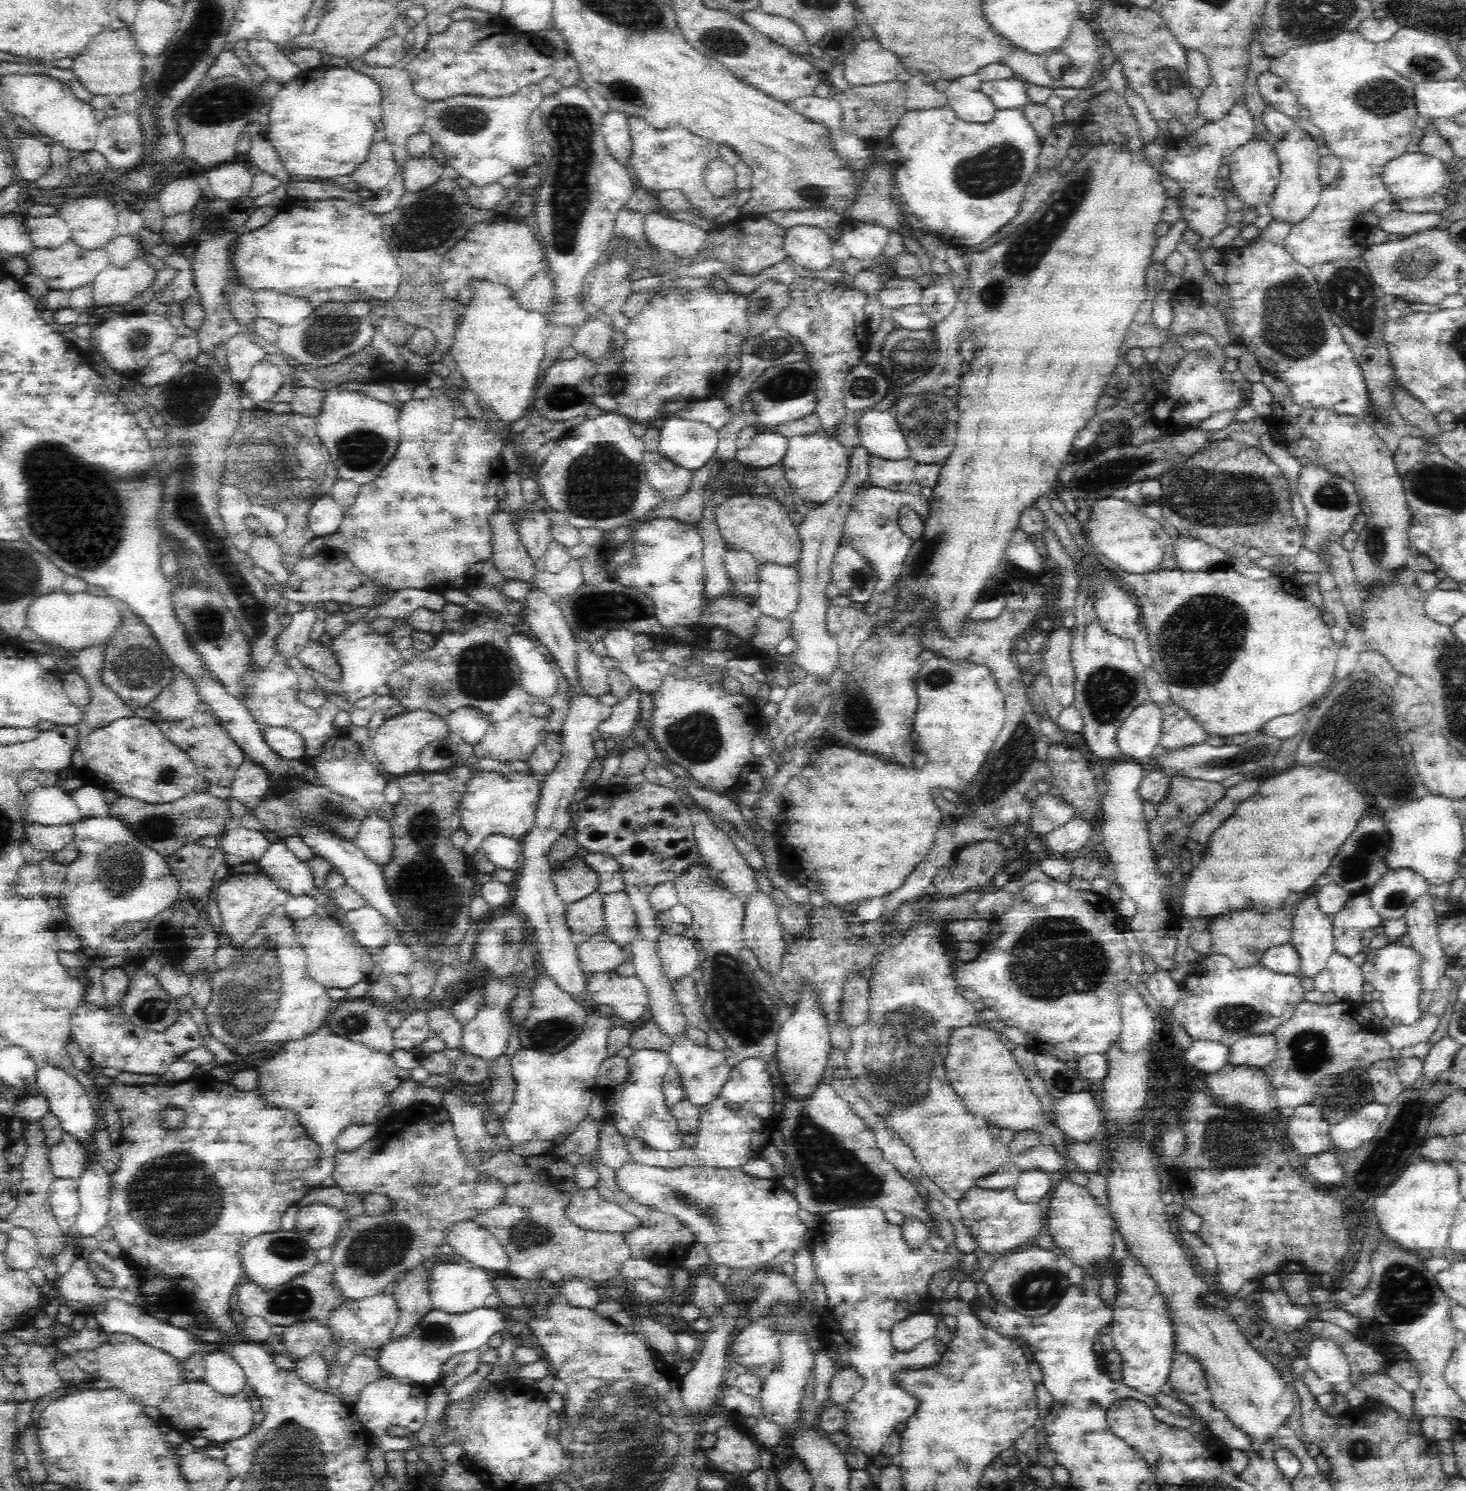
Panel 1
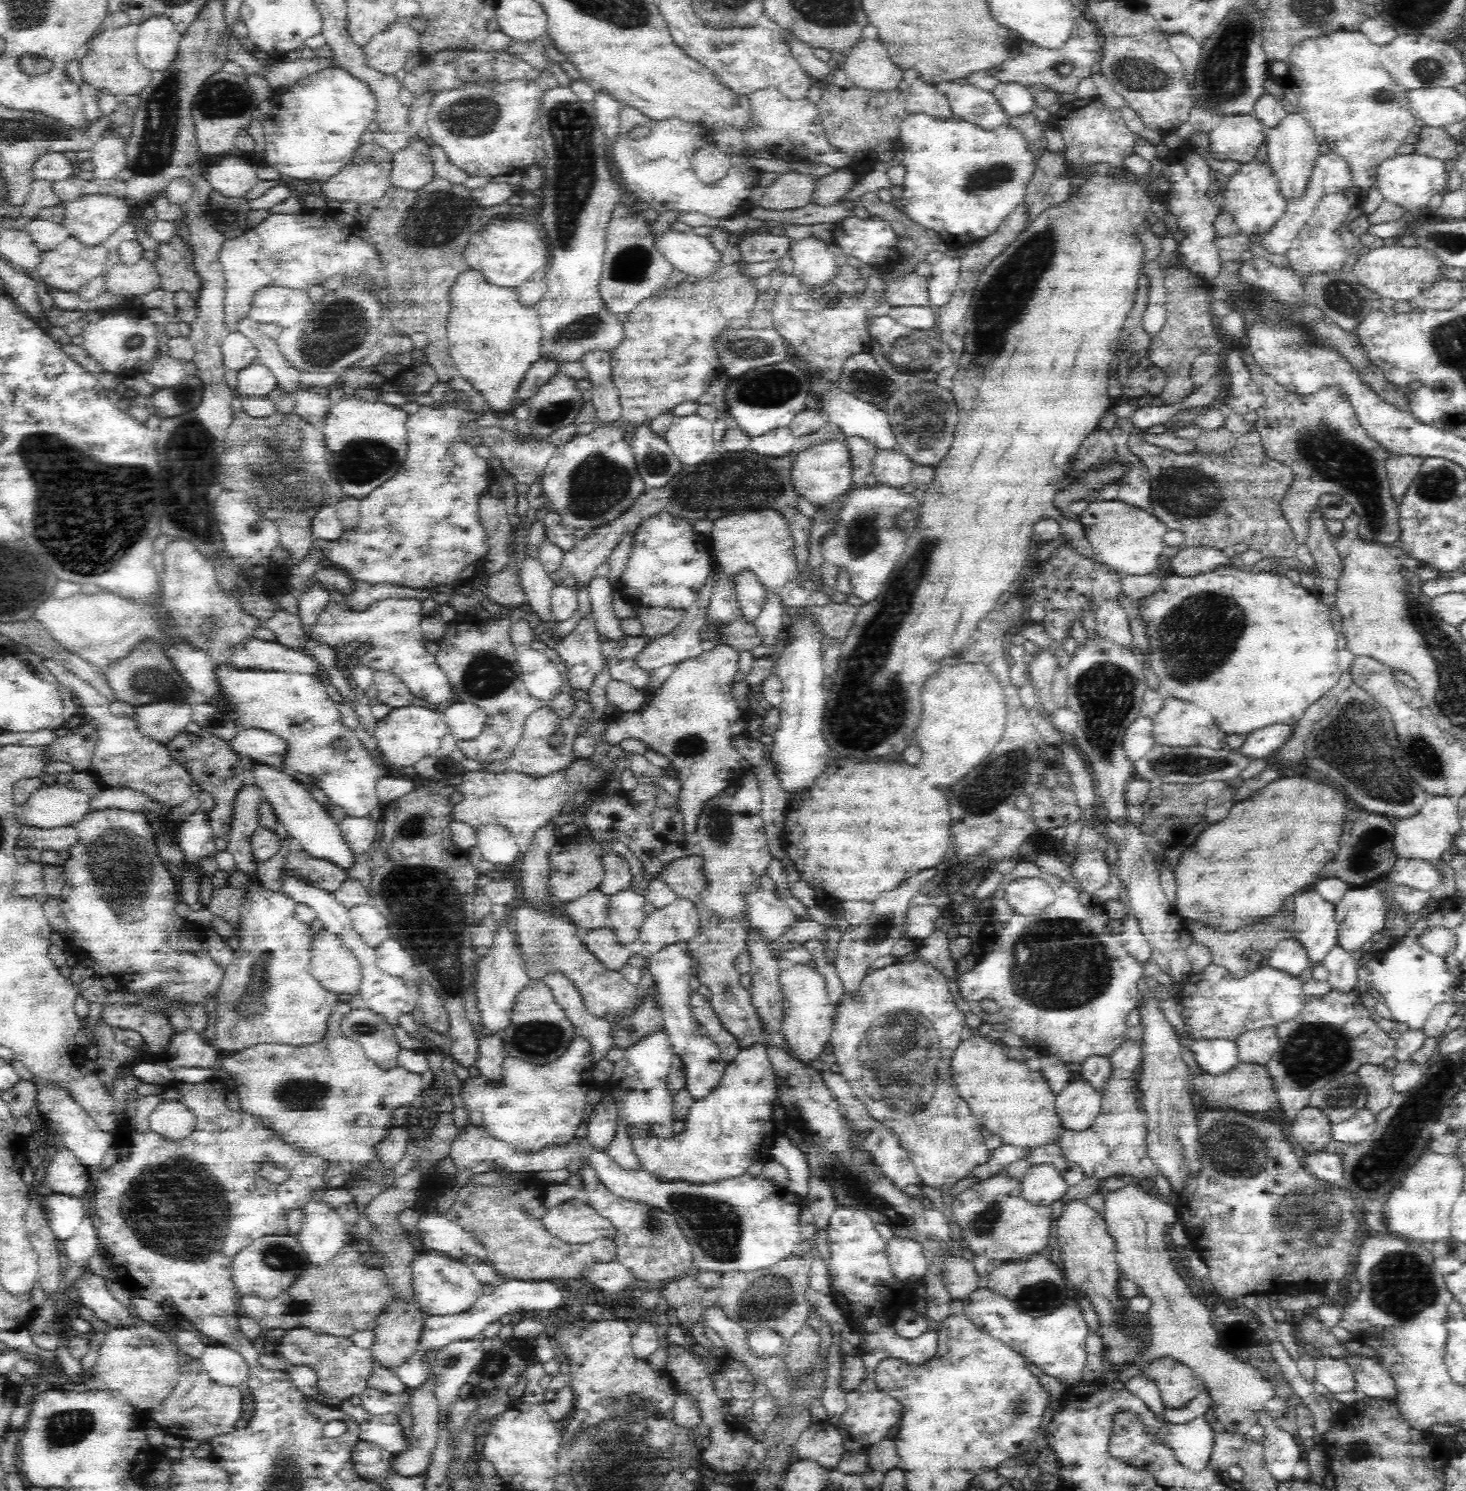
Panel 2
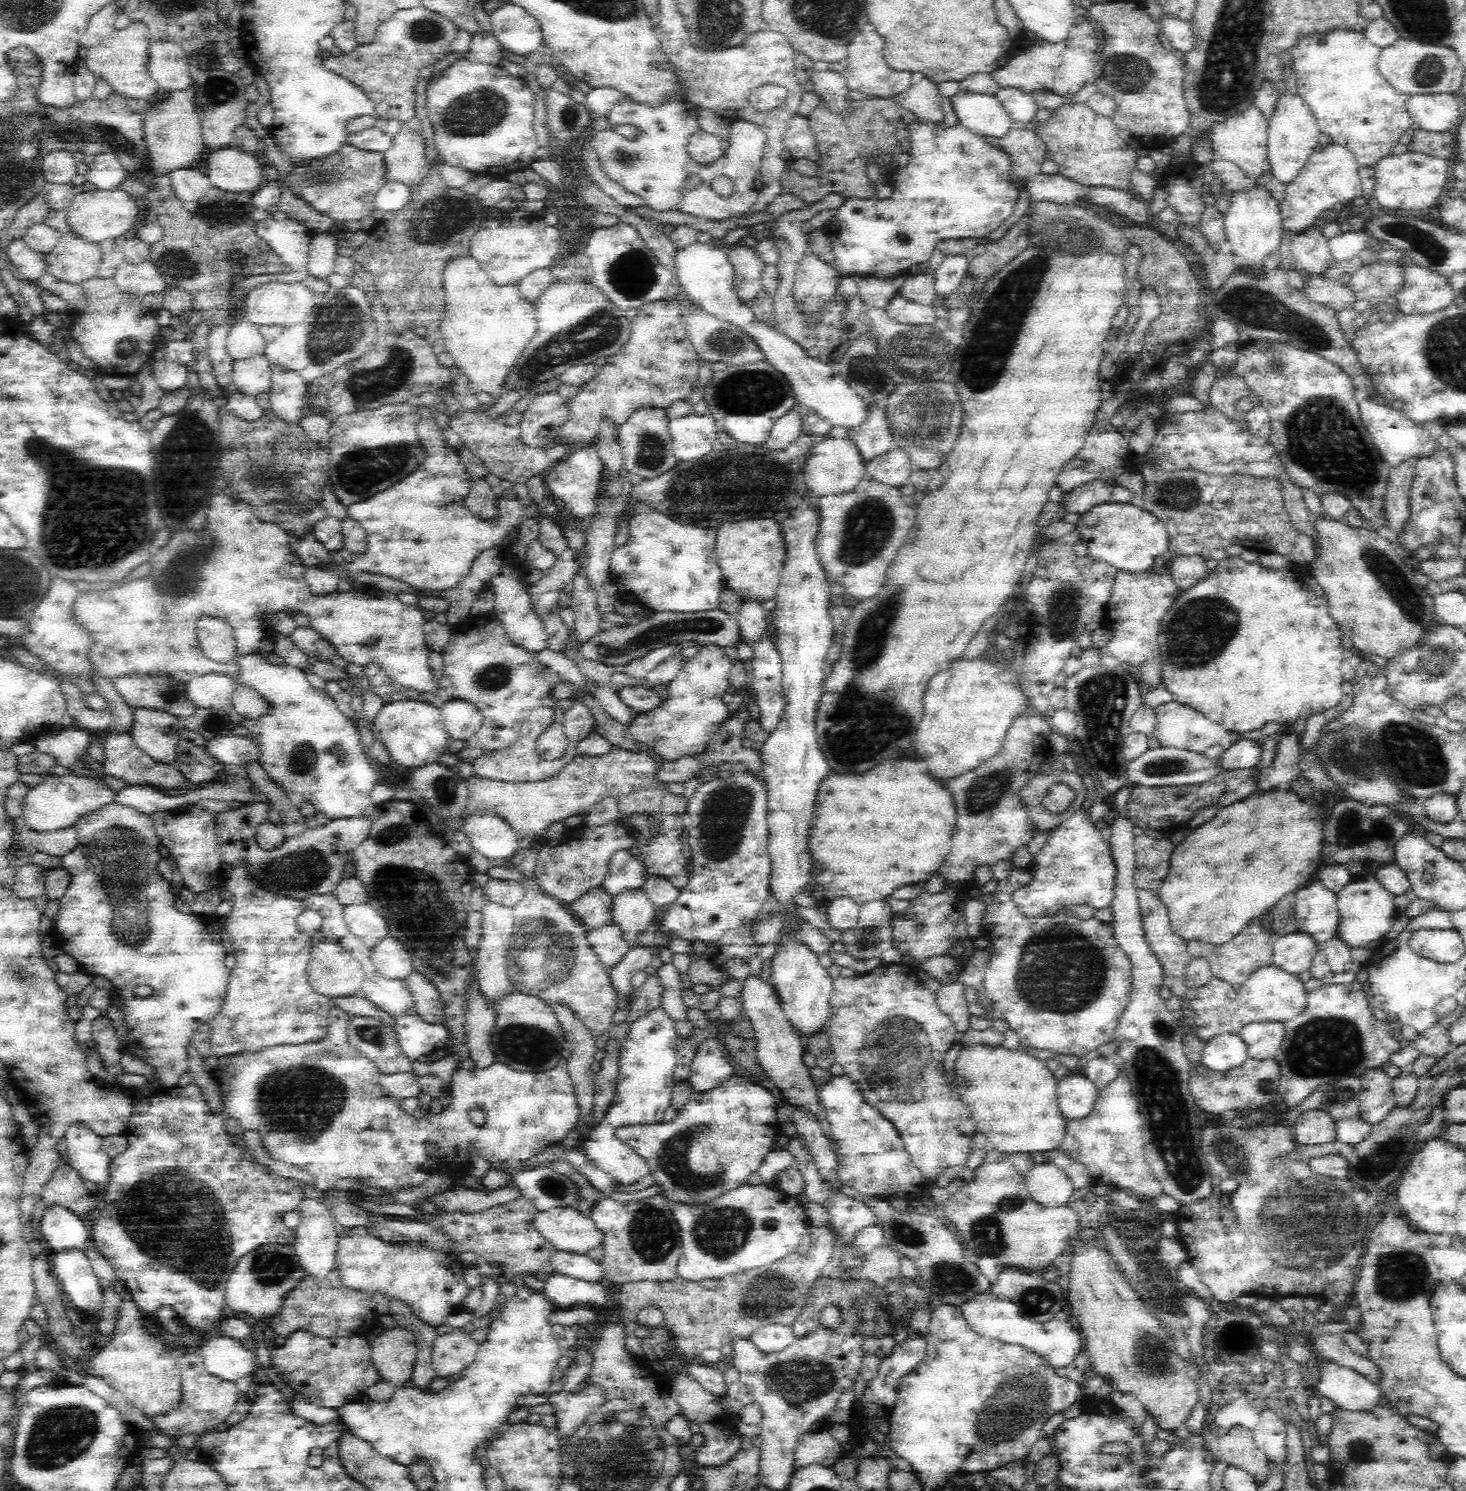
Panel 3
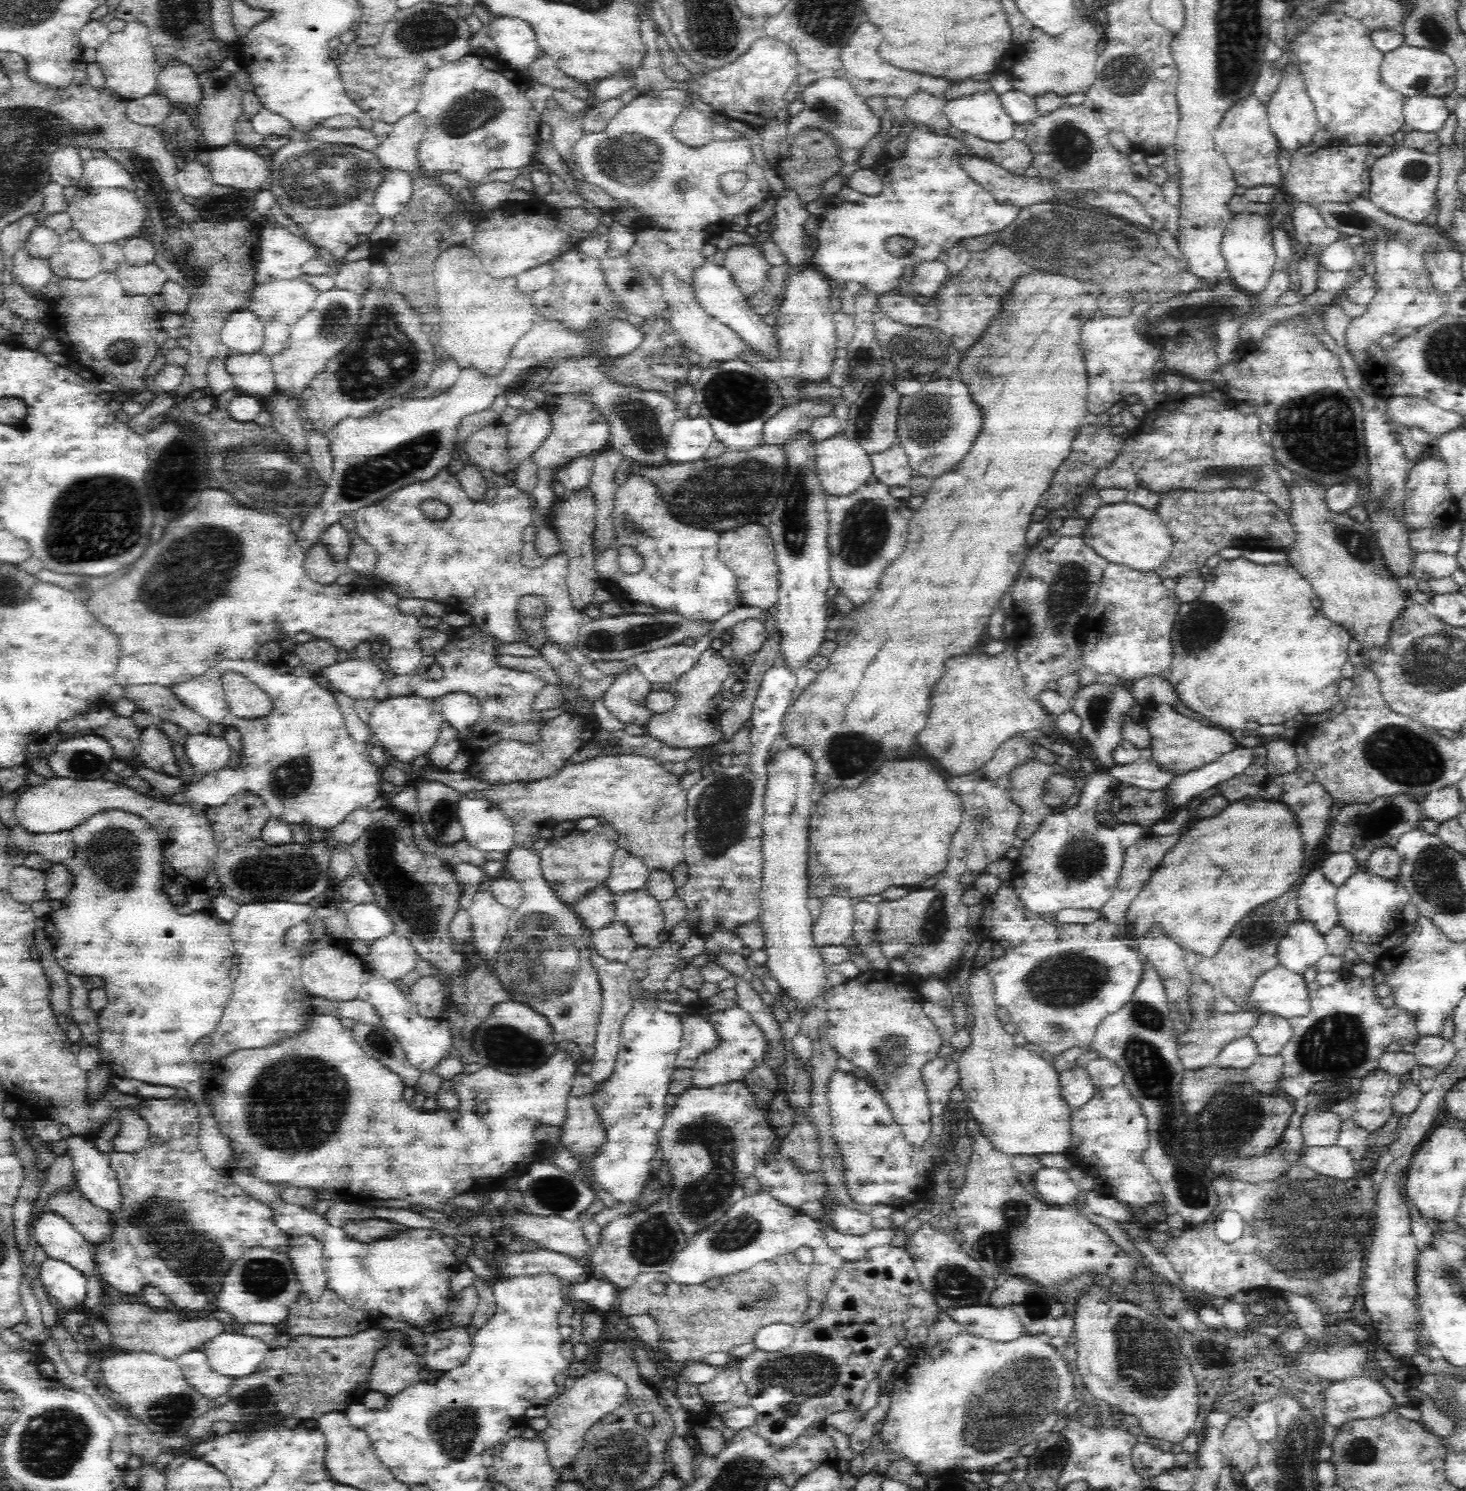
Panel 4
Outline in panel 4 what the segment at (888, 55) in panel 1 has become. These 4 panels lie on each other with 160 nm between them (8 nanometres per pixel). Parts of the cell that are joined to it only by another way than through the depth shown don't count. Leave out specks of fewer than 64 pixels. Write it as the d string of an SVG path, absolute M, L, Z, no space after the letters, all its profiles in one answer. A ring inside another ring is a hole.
M864 22L851 37L850 44L848 44L840 53L842 61L842 68L846 69L846 74L843 78L852 85L852 88L865 100L874 96L882 96L884 99L887 96L892 98L906 99L911 94L914 94L920 89L918 86L918 80L920 80L920 74L912 72L912 70L898 70L895 66L888 64L879 55L880 30L870 24L870 22Z

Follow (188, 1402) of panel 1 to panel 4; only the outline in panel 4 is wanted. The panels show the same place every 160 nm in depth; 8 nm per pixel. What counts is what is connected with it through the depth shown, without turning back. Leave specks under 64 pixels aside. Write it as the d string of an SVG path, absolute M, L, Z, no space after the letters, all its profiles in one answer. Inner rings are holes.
M202 1349L186 1352L179 1356L176 1362L186 1382L209 1402L226 1395L233 1385L233 1379L215 1373L209 1368Z

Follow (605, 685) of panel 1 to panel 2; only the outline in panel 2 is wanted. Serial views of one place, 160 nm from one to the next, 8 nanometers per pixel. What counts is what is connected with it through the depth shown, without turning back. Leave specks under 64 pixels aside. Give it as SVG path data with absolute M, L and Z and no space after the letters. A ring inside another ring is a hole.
M588 615L580 618L574 630L556 646L573 689L589 692L596 678L605 670L604 655L595 627L595 619Z

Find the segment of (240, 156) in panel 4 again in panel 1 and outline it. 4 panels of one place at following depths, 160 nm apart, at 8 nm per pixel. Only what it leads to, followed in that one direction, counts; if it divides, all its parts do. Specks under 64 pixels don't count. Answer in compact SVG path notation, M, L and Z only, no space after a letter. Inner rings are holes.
M241 163L214 167L206 175L210 190L220 200L246 197L253 183L253 175Z

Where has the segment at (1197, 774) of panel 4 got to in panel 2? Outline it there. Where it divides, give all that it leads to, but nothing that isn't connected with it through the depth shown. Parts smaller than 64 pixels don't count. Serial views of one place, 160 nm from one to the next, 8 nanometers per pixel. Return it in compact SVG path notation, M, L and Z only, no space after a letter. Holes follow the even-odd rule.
M1274 723L1245 736L1244 744L1239 748L1250 757L1267 758L1286 744L1292 737L1294 726Z

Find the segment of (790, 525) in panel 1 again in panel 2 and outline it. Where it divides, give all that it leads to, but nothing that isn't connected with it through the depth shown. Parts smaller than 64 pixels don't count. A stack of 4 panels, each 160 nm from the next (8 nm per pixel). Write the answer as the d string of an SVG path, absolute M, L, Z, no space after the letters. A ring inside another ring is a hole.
M778 510L735 511L713 522L712 548L727 574L752 569L765 591L781 590L799 574L797 546L791 537L789 523Z

